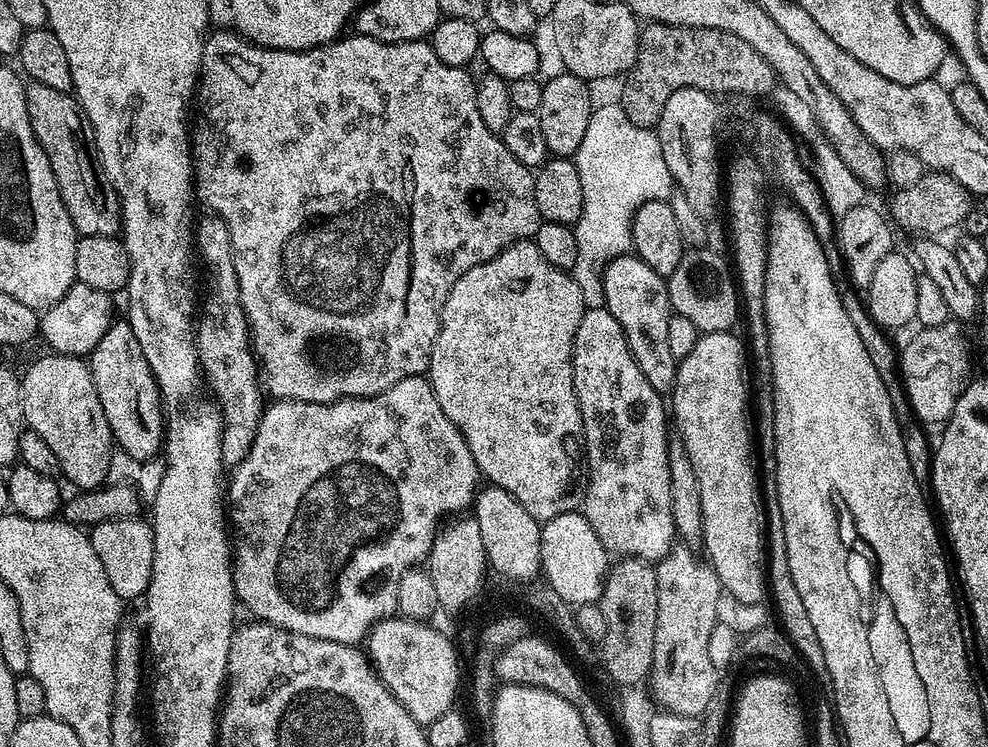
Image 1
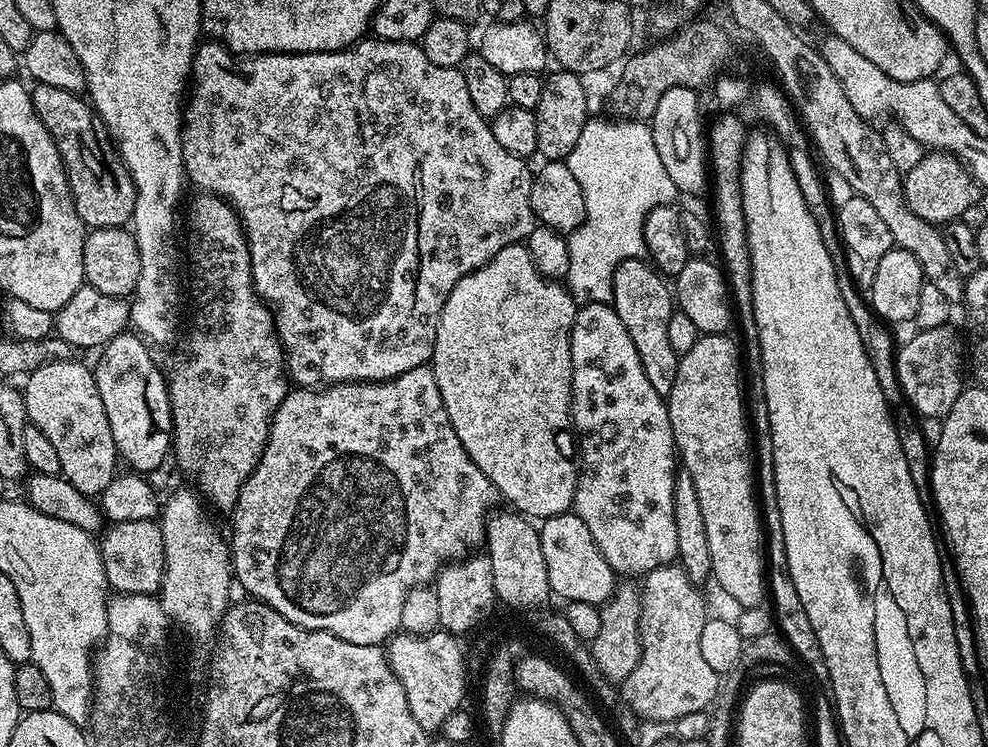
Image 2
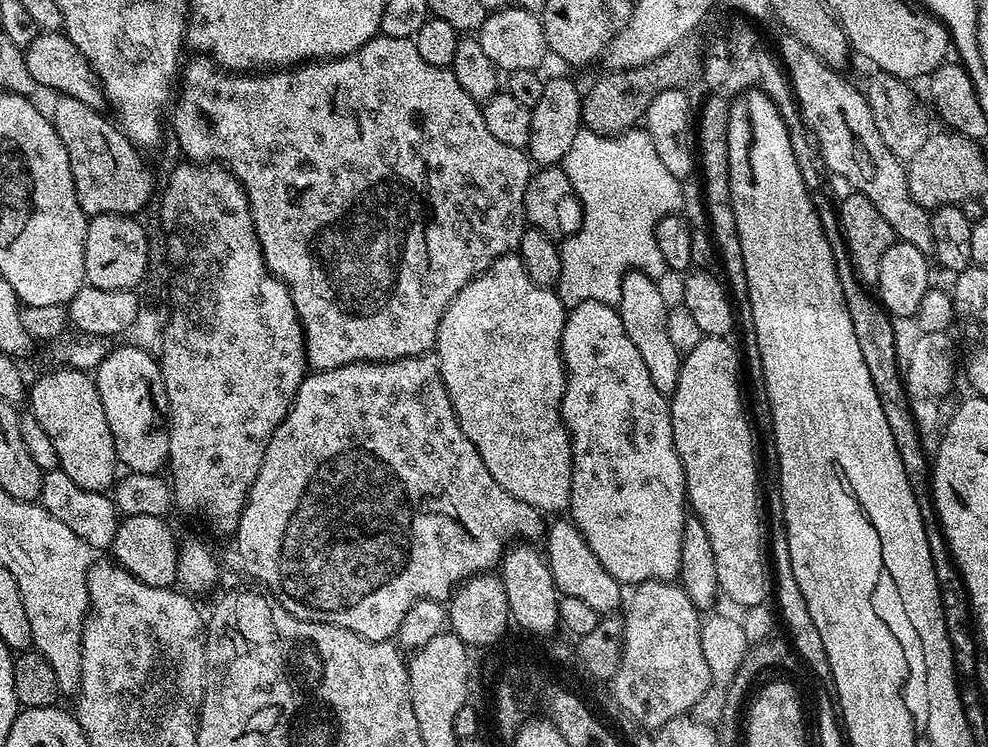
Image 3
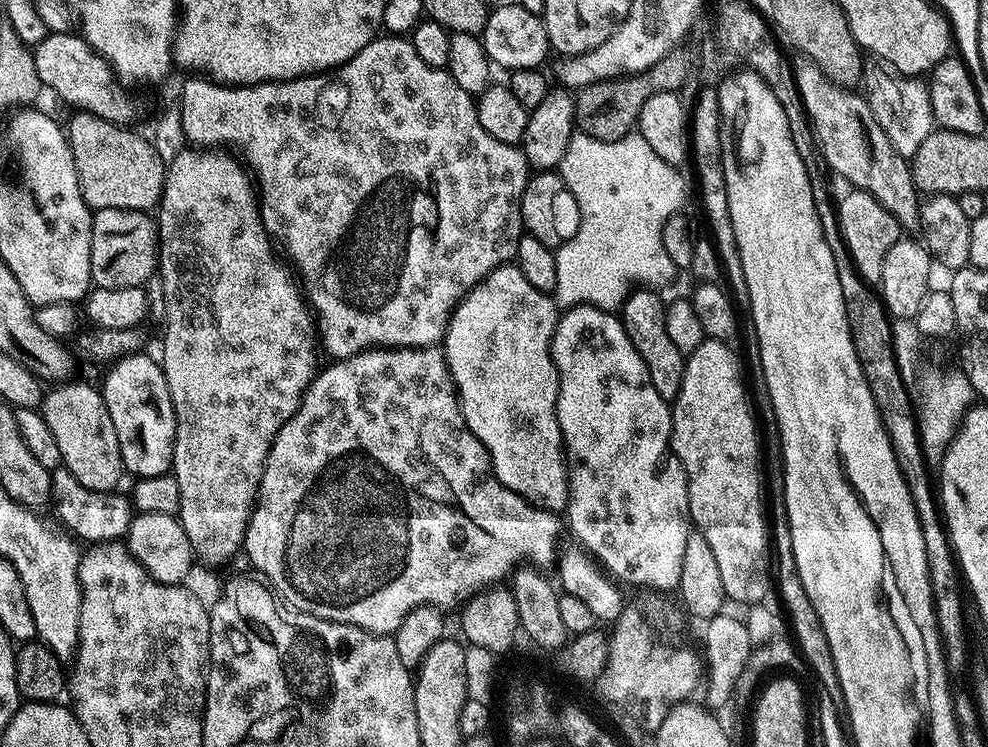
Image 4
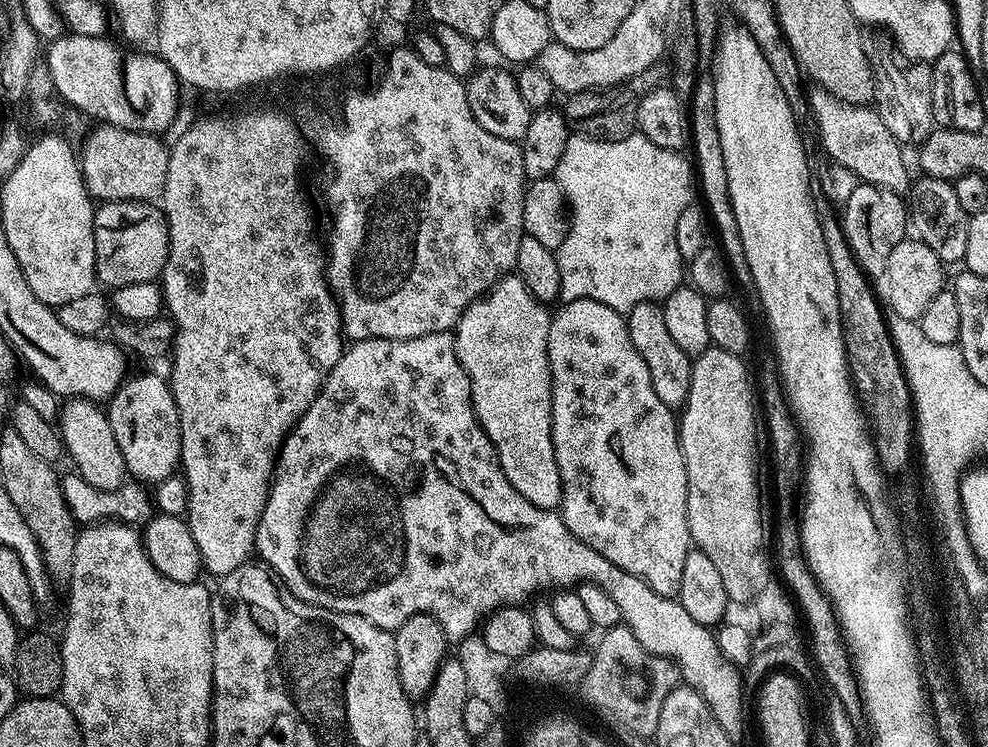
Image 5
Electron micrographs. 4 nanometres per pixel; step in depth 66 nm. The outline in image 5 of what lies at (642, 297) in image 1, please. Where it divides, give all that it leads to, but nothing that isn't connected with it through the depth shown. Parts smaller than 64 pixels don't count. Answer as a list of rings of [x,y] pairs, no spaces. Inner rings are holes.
[[[647,300],[634,306],[626,313],[630,342],[634,342],[634,350],[638,350],[642,362],[650,366],[650,382],[654,382],[654,394],[666,407],[673,410],[683,409],[686,398],[690,394],[690,374],[693,357],[688,356],[674,338],[670,338],[670,330],[666,330],[664,309],[655,300]]]

